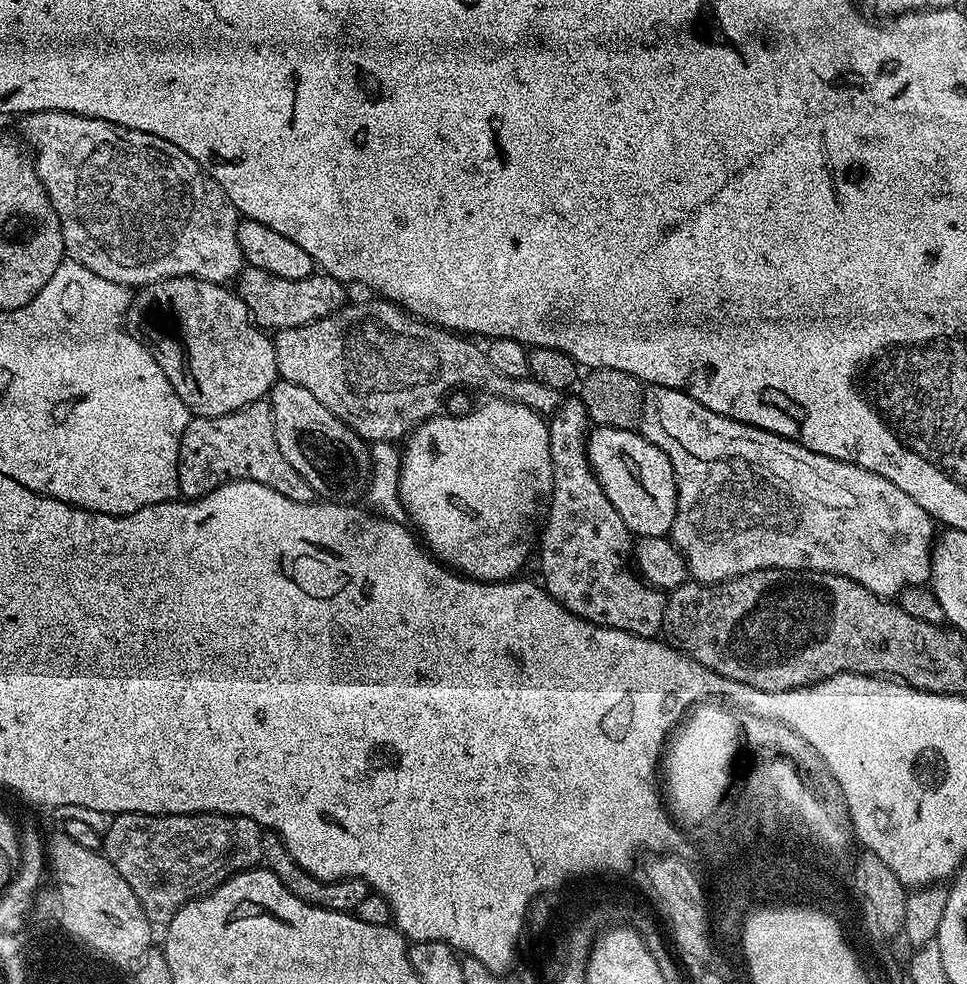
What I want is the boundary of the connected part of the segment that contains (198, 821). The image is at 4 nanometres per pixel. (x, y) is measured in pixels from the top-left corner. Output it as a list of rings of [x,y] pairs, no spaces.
[[[121,812],[113,815],[110,830],[102,833],[104,856],[126,878],[134,898],[142,906],[153,926],[166,926],[192,900],[213,892],[219,884],[236,875],[257,867],[262,861],[262,838],[265,829],[245,816],[222,816],[219,812],[187,812],[173,816],[155,816],[145,812]]]

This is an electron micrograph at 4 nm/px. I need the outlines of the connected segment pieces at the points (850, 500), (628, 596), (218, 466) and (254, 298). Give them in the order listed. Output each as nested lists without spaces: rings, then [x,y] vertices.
[[[657,384],[645,387],[642,418],[638,429],[658,450],[662,450],[670,458],[672,469],[676,475],[676,513],[670,539],[676,549],[684,555],[688,564],[688,574],[693,581],[701,584],[723,584],[725,580],[736,580],[740,576],[749,576],[751,572],[767,568],[785,568],[791,572],[829,572],[835,576],[845,576],[870,590],[875,596],[885,598],[899,597],[909,586],[924,586],[932,579],[932,553],[934,541],[937,539],[937,521],[933,520],[914,498],[902,494],[894,482],[866,470],[862,466],[854,466],[850,462],[842,462],[830,458],[826,454],[818,454],[806,446],[793,440],[782,438],[773,432],[755,428],[732,419],[731,416],[714,414],[714,410],[706,410],[702,402],[690,398],[677,388],[667,388]]]
[[[579,398],[565,403],[548,420],[554,478],[548,521],[538,536],[543,588],[560,605],[598,626],[655,639],[664,627],[667,595],[644,581],[634,567],[634,534],[610,506],[588,461],[590,421]]]
[[[267,399],[256,400],[242,410],[222,414],[221,416],[192,416],[186,430],[180,435],[180,490],[179,495],[185,500],[197,500],[210,494],[220,484],[229,480],[249,480],[262,482],[262,486],[270,486],[270,490],[278,490],[278,494],[286,494],[286,498],[294,498],[294,502],[313,503],[312,487],[305,482],[302,474],[286,462],[282,450],[278,450],[278,438],[274,438],[274,422],[272,406]]]
[[[248,266],[240,273],[234,284],[234,291],[240,301],[248,307],[248,313],[258,327],[265,330],[297,328],[315,320],[326,318],[345,307],[345,285],[327,274],[313,274],[306,278],[291,280],[266,274],[266,270]]]

